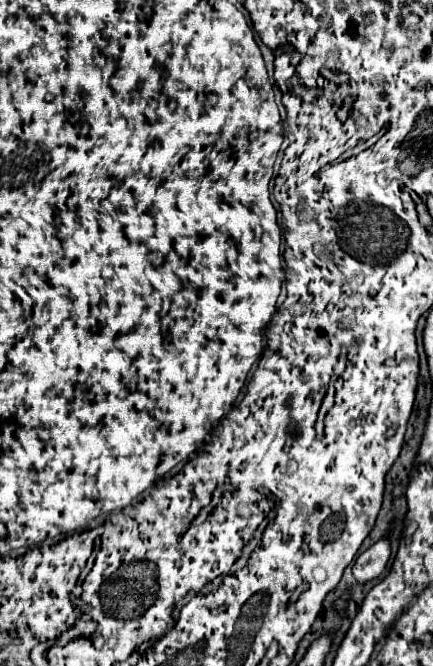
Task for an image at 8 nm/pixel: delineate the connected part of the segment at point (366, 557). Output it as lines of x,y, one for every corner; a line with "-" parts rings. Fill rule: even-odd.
387,538
375,542
369,550
365,550
353,564
353,574
355,574
357,582
365,584
373,578
379,578
387,566
389,556
391,556
391,548
389,548

